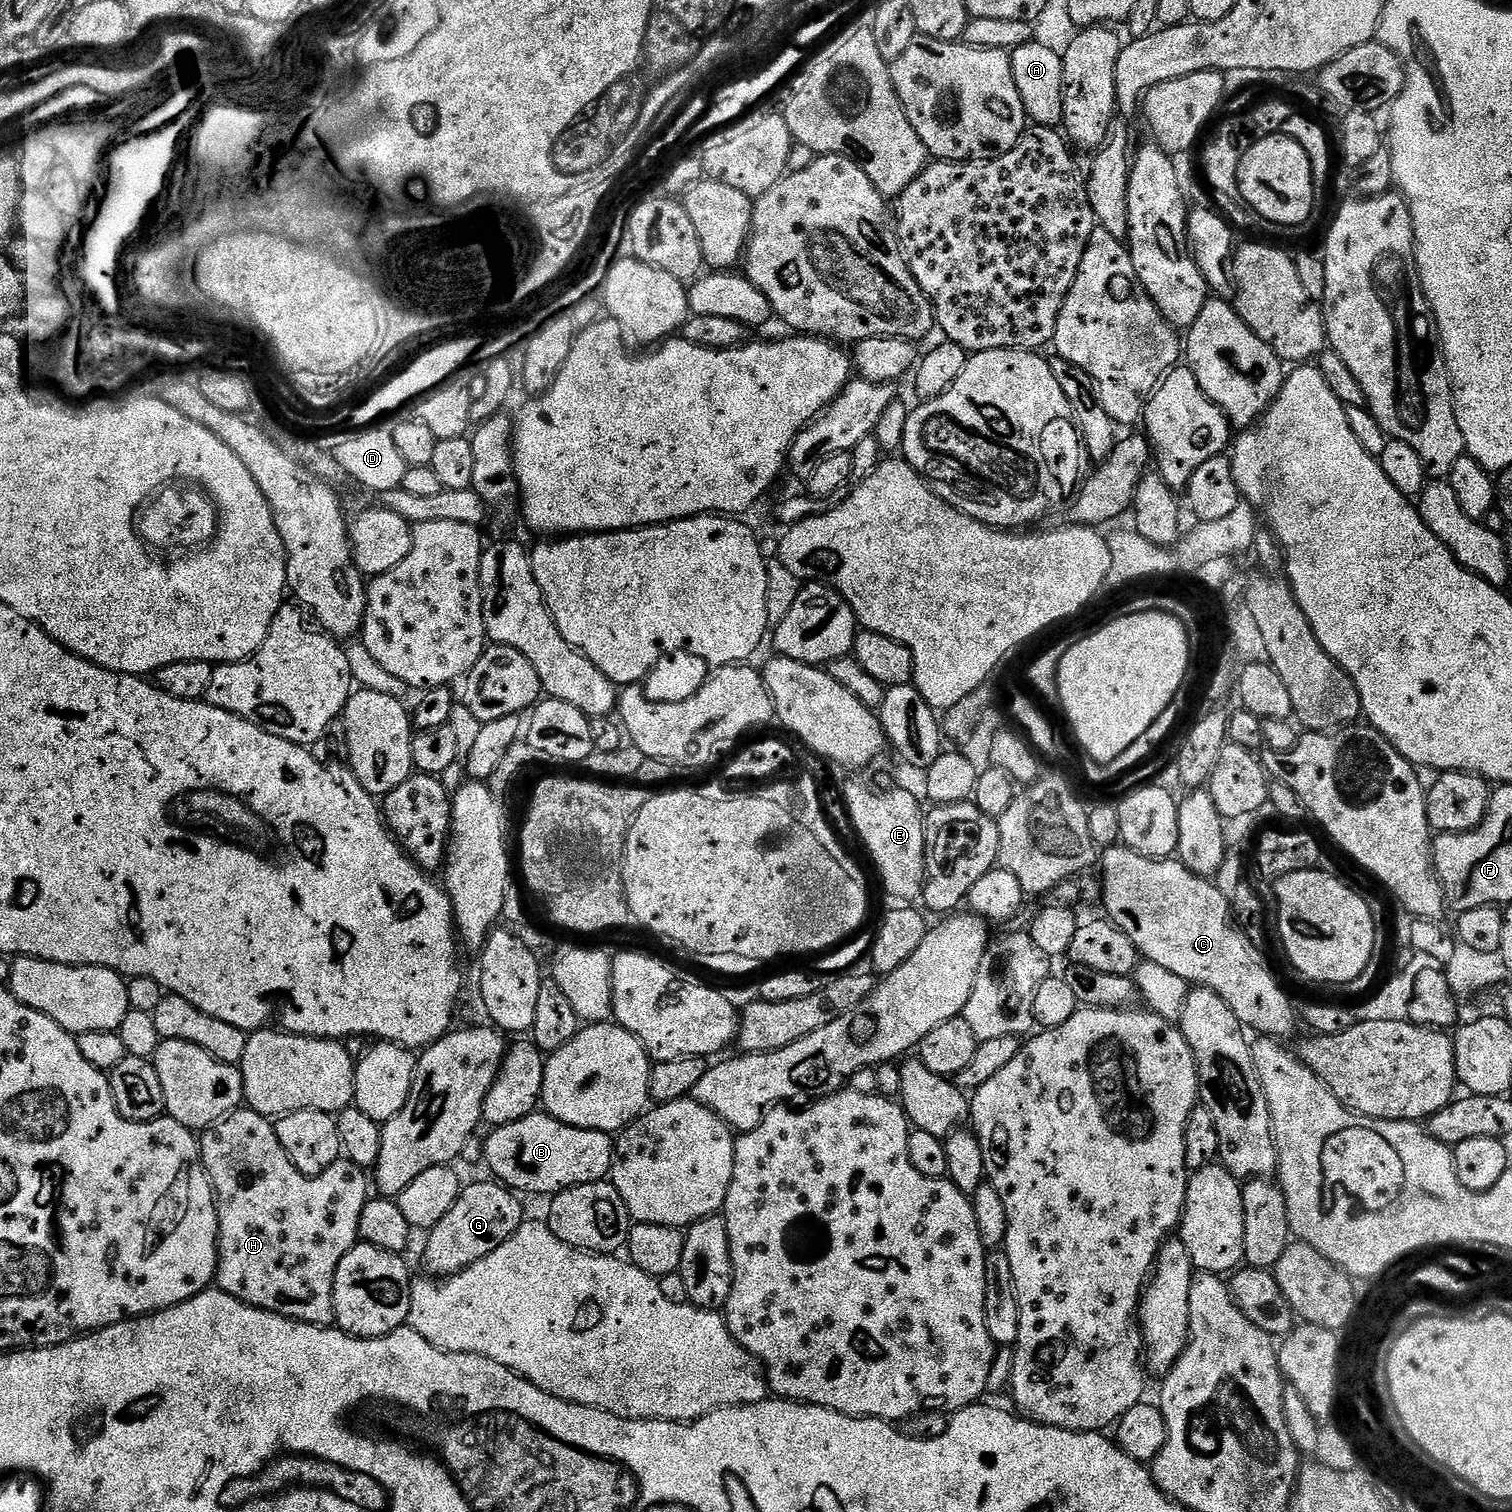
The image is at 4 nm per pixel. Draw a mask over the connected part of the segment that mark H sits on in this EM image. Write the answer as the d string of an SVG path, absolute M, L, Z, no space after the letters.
M241 1106L235 1112L229 1112L223 1120L213 1124L211 1128L203 1129L199 1141L200 1160L212 1183L212 1193L216 1196L216 1209L218 1210L220 1257L216 1267L215 1287L221 1292L238 1298L243 1304L249 1304L291 1320L301 1320L303 1324L331 1325L336 1314L332 1295L334 1294L334 1278L338 1270L338 1262L342 1262L342 1258L346 1258L346 1254L357 1244L362 1210L370 1198L370 1180L369 1177L368 1180L364 1177L367 1176L365 1169L360 1168L347 1158L341 1158L334 1166L330 1166L330 1170L326 1170L320 1176L304 1176L292 1165L286 1150L282 1150L282 1142L278 1142L275 1123L269 1117L253 1112L247 1106Z

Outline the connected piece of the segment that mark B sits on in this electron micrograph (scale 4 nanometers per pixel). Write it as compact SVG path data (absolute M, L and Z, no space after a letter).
M537 1110L518 1122L492 1128L482 1144L482 1160L499 1183L524 1192L565 1192L583 1184L599 1184L611 1173L614 1140L607 1132L566 1126Z

